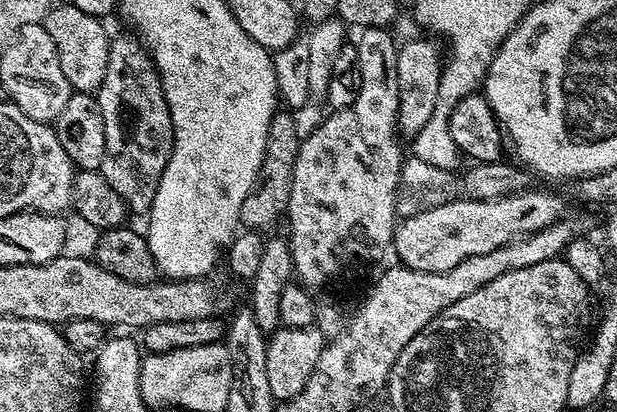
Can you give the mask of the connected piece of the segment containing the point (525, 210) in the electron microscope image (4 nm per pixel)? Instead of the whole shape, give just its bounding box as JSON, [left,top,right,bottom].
[392,190,567,271]

